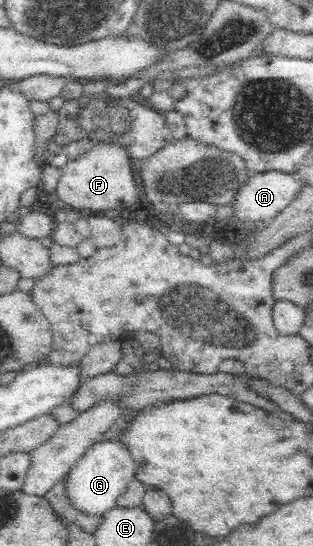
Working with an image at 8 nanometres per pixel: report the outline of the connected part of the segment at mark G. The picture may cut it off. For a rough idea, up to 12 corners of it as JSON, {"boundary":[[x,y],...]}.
{"boundary":[[105,438],[72,466],[78,510],[106,514],[136,479],[123,441]]}

